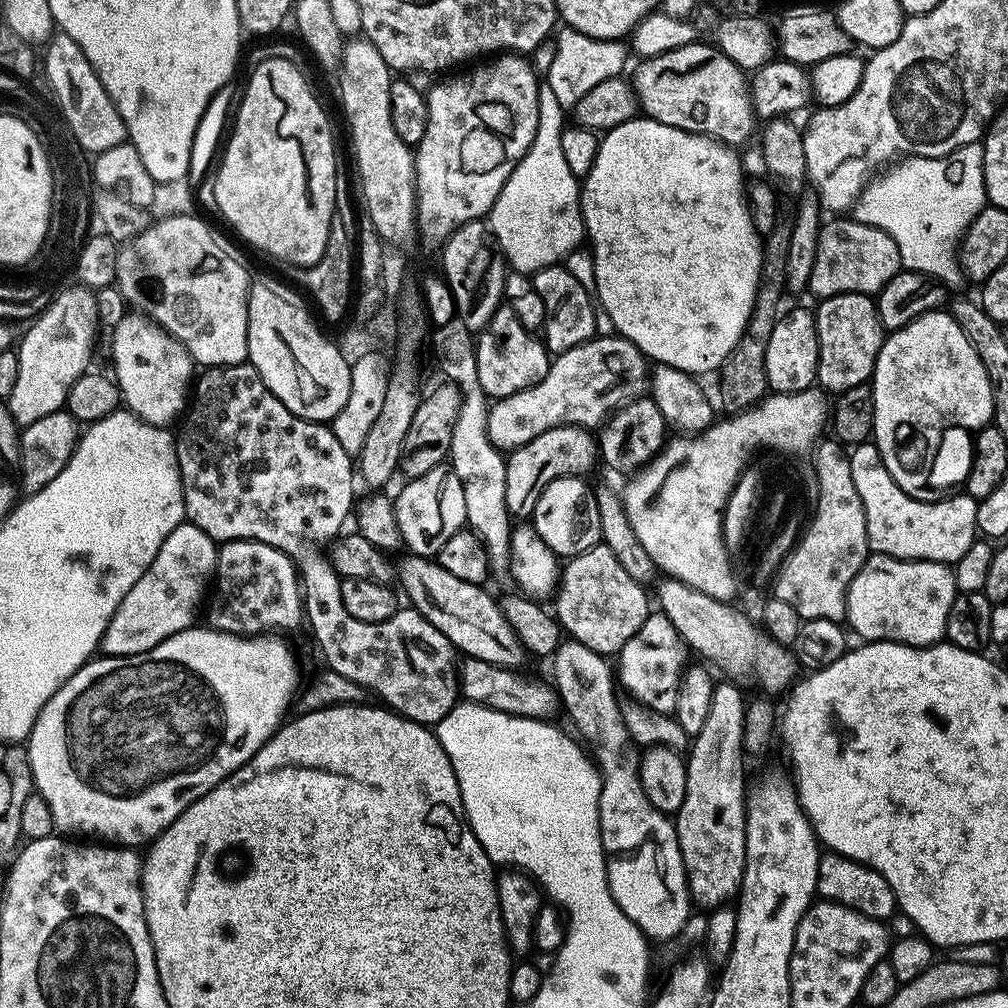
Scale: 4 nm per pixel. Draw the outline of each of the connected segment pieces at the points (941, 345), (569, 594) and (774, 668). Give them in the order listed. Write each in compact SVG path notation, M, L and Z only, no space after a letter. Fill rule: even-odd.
M948 310L927 312L914 318L914 322L889 331L884 337L884 345L876 359L870 383L874 394L871 439L882 454L882 462L886 470L890 470L894 482L898 482L898 486L902 486L902 490L911 496L916 496L917 486L926 483L926 474L930 474L930 461L934 458L932 451L938 446L938 442L942 442L942 434L946 429L979 430L994 416L992 383L986 374L986 366L982 366L978 350L970 342L970 338L962 334L962 326L958 326ZM928 412L934 412L936 416L928 418Z
M601 542L590 550L571 557L563 565L558 589L554 594L554 601L556 600L554 615L559 620L561 629L571 639L582 642L582 646L590 646L590 650L594 650L600 656L612 658L619 654L622 646L626 646L626 642L630 642L630 638L634 638L634 634L638 634L642 622L646 622L650 605L644 592L647 592L645 585L630 578L630 574L622 570L622 562L618 562L616 555Z
M664 578L659 584L659 611L674 622L674 630L682 634L689 649L695 655L697 652L705 656L713 669L721 668L729 681L745 689L760 687L772 696L779 692L787 693L793 687L798 673L795 655L785 645L771 640L763 627L751 620L735 603L710 598L710 594L702 594L681 580Z

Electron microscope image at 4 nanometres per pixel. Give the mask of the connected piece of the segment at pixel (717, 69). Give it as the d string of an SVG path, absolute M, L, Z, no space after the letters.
M695 42L641 59L634 79L638 108L649 120L712 136L729 146L741 146L747 142L754 121L750 84L745 69L709 44Z

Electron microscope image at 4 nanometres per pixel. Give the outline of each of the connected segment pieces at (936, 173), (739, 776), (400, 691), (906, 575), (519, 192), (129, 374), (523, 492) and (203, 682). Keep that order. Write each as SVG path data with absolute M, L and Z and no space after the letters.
M983 143L967 144L949 156L905 156L893 168L885 167L884 173L873 175L856 197L850 212L860 224L869 224L894 238L898 246L901 265L909 272L925 272L941 280L949 289L965 283L958 249L968 227L986 206L984 195L984 146Z
M723 683L716 684L710 698L710 715L706 717L702 730L698 730L698 734L691 741L690 751L686 756L686 798L682 798L682 806L674 814L678 846L682 850L682 862L688 875L688 894L693 905L700 910L715 910L735 901L742 878L746 875L746 753L743 744L746 699L743 696L745 693L735 683Z
M247 362L243 364L225 364L222 368L209 367L201 372L194 384L194 395L191 397L190 407L182 420L184 425L180 428L180 436L178 432L175 437L178 470L182 478L182 490L184 491L184 515L187 523L205 531L215 542L261 540L263 544L269 544L286 553L293 564L296 565L302 585L302 612L306 617L306 624L308 620L309 626L312 627L312 636L316 639L316 644L320 647L320 652L324 655L325 662L328 663L325 665L331 671L342 674L342 678L350 678L352 682L358 682L371 693L372 691L377 692L378 695L384 698L383 703L387 707L394 712L400 713L407 720L413 720L425 726L436 726L439 725L441 720L447 720L448 715L454 711L462 696L460 691L460 673L458 671L458 653L450 642L450 638L446 638L446 634L442 634L442 630L438 630L438 626L430 626L430 622L426 622L426 618L422 618L422 614L418 614L416 609L411 606L401 607L393 616L386 618L382 622L362 622L358 618L354 618L354 614L350 614L350 610L346 610L346 606L342 606L342 590L340 589L342 578L336 572L336 567L332 565L325 549L323 552L318 545L312 544L311 538L308 537L339 537L342 532L340 527L347 520L349 523L350 513L354 508L354 497L357 495L356 488L352 485L352 472L354 476L353 457L348 456L346 450L342 450L342 446L338 443L338 438L334 438L331 427L327 423L304 420L290 410L286 410L286 406L282 406L282 402L278 402L278 398L274 398L272 391L264 385L258 370L254 370L252 364Z
M872 554L848 587L846 624L864 642L889 640L924 648L945 639L946 618L950 618L950 606L957 595L956 573L947 564Z
M546 82L541 83L538 94L538 130L534 134L534 142L530 150L526 150L510 178L506 178L506 186L502 186L494 206L486 217L486 223L492 229L498 246L504 251L507 267L513 273L535 274L544 268L557 267L586 240L584 219L580 209L582 184L574 174L570 174L570 166L566 162L566 157L562 155L562 134L566 127L564 116L566 110L559 104L557 95Z
M137 313L122 317L112 334L114 379L129 411L148 424L169 427L187 407L196 366L180 340L174 339L155 319Z
M577 424L558 426L538 434L526 446L511 449L506 466L506 506L513 517L531 517L537 498L547 484L560 476L587 477L588 471L598 464L598 440L589 429L579 428Z
M211 626L198 627L182 629L158 642L146 653L139 653L136 656L101 655L89 660L52 695L46 706L42 706L27 738L26 751L35 791L39 792L42 798L46 798L50 814L54 814L57 829L61 833L71 834L76 838L95 838L113 846L147 845L157 836L161 836L170 826L170 822L174 822L174 818L178 818L178 814L186 810L186 806L202 798L202 794L214 790L218 782L222 782L231 772L241 768L280 729L281 724L285 723L302 684L300 668L296 665L296 656L292 653L291 646L286 641L279 640L276 637L279 635L276 634L239 636L230 632L219 632Z

